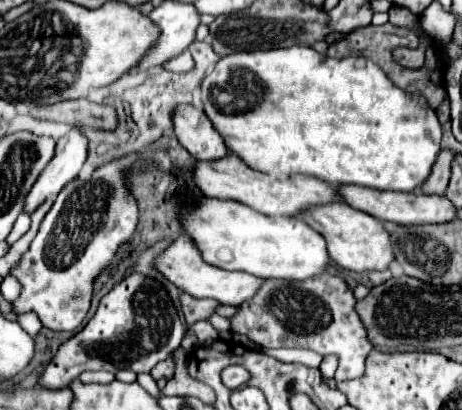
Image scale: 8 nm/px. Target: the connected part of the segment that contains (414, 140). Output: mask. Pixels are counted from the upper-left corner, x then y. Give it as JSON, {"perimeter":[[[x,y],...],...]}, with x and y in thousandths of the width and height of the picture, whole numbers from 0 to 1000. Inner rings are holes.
{"perimeter":[[[626,115],[626,120],[582,120],[582,124],[535,124],[535,129],[504,129],[483,139],[457,178],[444,183],[435,198],[435,246],[439,246],[439,271],[470,315],[470,324],[483,334],[491,363],[509,378],[517,378],[539,407],[574,422],[600,422],[600,427],[673,427],[695,441],[712,441],[721,451],[786,451],[803,461],[842,461],[842,466],[898,466],[911,456],[911,441],[929,432],[933,407],[942,398],[942,383],[950,373],[955,354],[955,305],[946,295],[946,280],[929,256],[916,256],[911,237],[903,232],[881,232],[864,212],[846,202],[846,193],[816,163],[807,149],[790,139],[751,139],[751,144],[716,144],[699,139],[673,115]]]}

